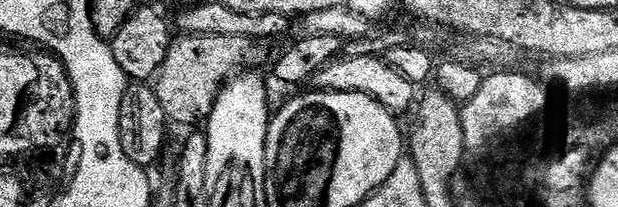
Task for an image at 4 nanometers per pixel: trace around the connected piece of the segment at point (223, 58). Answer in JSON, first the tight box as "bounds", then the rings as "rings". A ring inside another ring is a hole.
{"bounds":[152,35,249,124],"rings":[[[181,35],[169,44],[169,52],[156,73],[152,89],[163,105],[163,113],[170,124],[204,124],[211,109],[225,88],[225,84],[246,66],[249,51],[243,37],[207,37],[206,35]]]}

